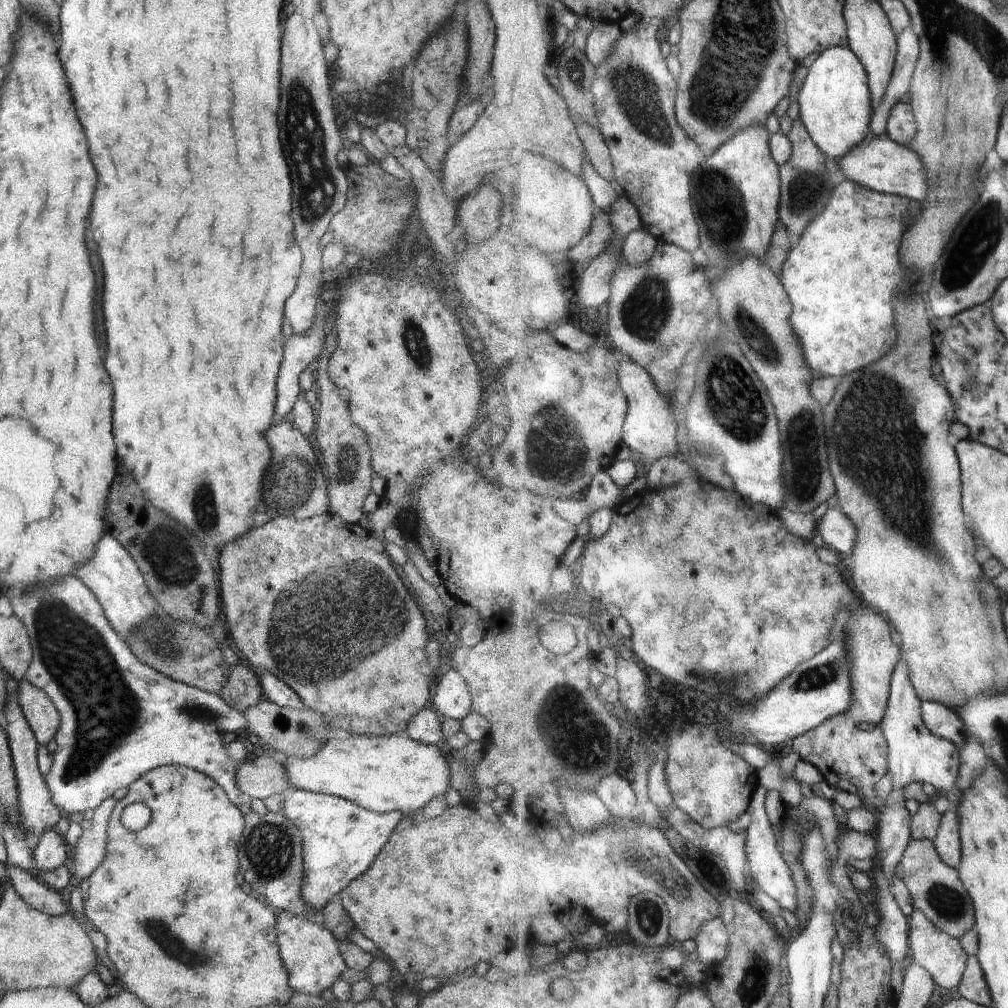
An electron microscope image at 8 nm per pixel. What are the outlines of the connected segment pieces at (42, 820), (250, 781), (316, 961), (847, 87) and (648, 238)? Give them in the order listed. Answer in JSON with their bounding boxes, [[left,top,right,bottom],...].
[[1,690,63,841],[236,754,291,800],[276,912,347,996],[799,46,875,161],[623,229,661,267]]

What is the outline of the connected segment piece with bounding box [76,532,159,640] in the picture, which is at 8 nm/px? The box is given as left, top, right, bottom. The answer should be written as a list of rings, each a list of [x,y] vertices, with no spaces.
[[[109,532],[102,534],[94,556],[90,562],[78,566],[76,576],[97,598],[108,622],[122,640],[138,630],[138,626],[142,626],[159,609],[158,602],[152,598],[150,590],[147,590],[146,582],[134,559]]]

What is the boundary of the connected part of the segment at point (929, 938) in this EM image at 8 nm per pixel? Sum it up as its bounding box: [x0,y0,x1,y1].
[910,909,969,991]

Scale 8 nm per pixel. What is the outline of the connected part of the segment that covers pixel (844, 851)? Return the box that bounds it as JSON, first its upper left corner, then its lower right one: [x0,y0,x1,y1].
[840,829,880,864]

